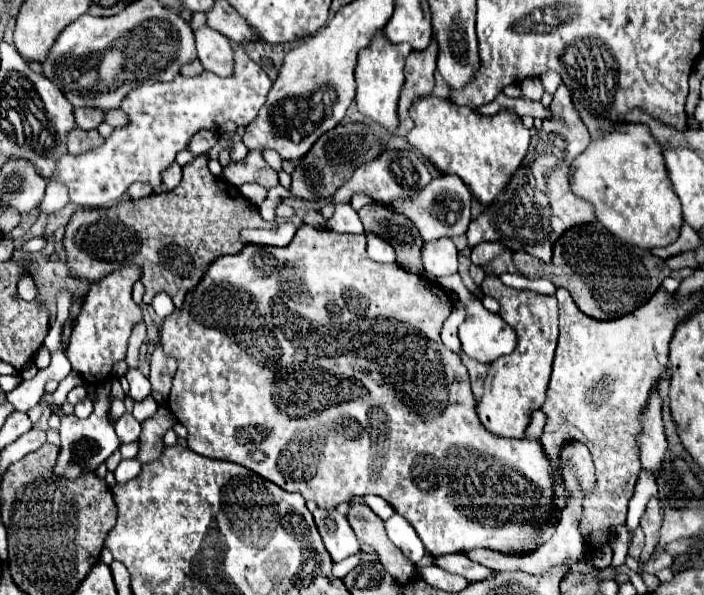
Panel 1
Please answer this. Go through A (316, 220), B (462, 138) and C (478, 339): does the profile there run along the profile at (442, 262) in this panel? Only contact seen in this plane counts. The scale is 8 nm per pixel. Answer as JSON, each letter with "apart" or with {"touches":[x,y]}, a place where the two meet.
{"A":"apart","B":"apart","C":{"touches":[446,275]}}

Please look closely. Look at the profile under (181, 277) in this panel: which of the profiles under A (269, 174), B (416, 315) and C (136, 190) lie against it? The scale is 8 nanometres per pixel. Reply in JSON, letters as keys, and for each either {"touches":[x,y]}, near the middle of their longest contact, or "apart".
{"A":{"touches":[231,183]},"B":{"touches":[204,273]},"C":{"touches":[138,199]}}

